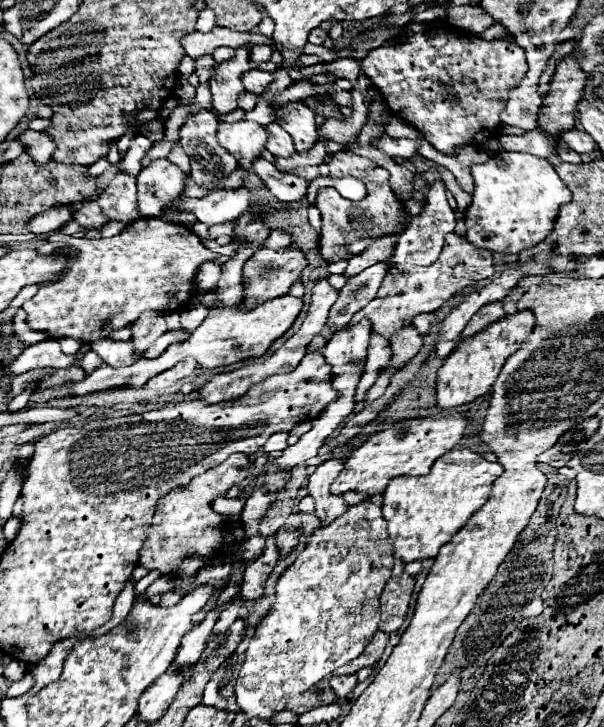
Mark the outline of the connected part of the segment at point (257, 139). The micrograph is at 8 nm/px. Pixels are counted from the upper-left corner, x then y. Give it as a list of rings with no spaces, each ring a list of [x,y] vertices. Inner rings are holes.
[[[240,120],[240,122],[222,122],[218,124],[218,140],[220,144],[232,152],[240,166],[250,168],[250,162],[260,156],[264,144],[266,144],[268,132],[264,126]]]

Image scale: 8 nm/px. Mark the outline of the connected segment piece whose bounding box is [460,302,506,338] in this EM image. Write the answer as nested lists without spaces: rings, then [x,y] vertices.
[[[500,302],[484,304],[484,306],[470,318],[470,322],[466,324],[466,328],[462,330],[460,336],[466,338],[466,336],[470,336],[470,334],[476,334],[476,332],[480,332],[484,326],[488,326],[490,322],[500,320],[502,316],[506,316],[506,312],[502,310],[502,304],[500,304]]]

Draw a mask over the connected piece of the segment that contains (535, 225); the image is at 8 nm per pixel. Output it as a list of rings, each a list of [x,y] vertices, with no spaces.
[[[498,152],[492,154],[484,164],[472,166],[474,176],[474,194],[472,204],[466,208],[466,238],[480,248],[502,252],[502,254],[518,254],[520,250],[526,250],[534,246],[536,242],[544,240],[552,232],[552,222],[556,220],[558,208],[566,202],[570,202],[572,194],[566,188],[566,184],[556,174],[554,166],[538,156],[524,154],[524,152]]]

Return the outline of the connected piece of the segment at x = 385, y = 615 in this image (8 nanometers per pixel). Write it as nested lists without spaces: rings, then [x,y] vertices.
[[[406,572],[388,580],[380,598],[380,630],[390,634],[402,626],[410,606],[414,584],[414,578]]]

